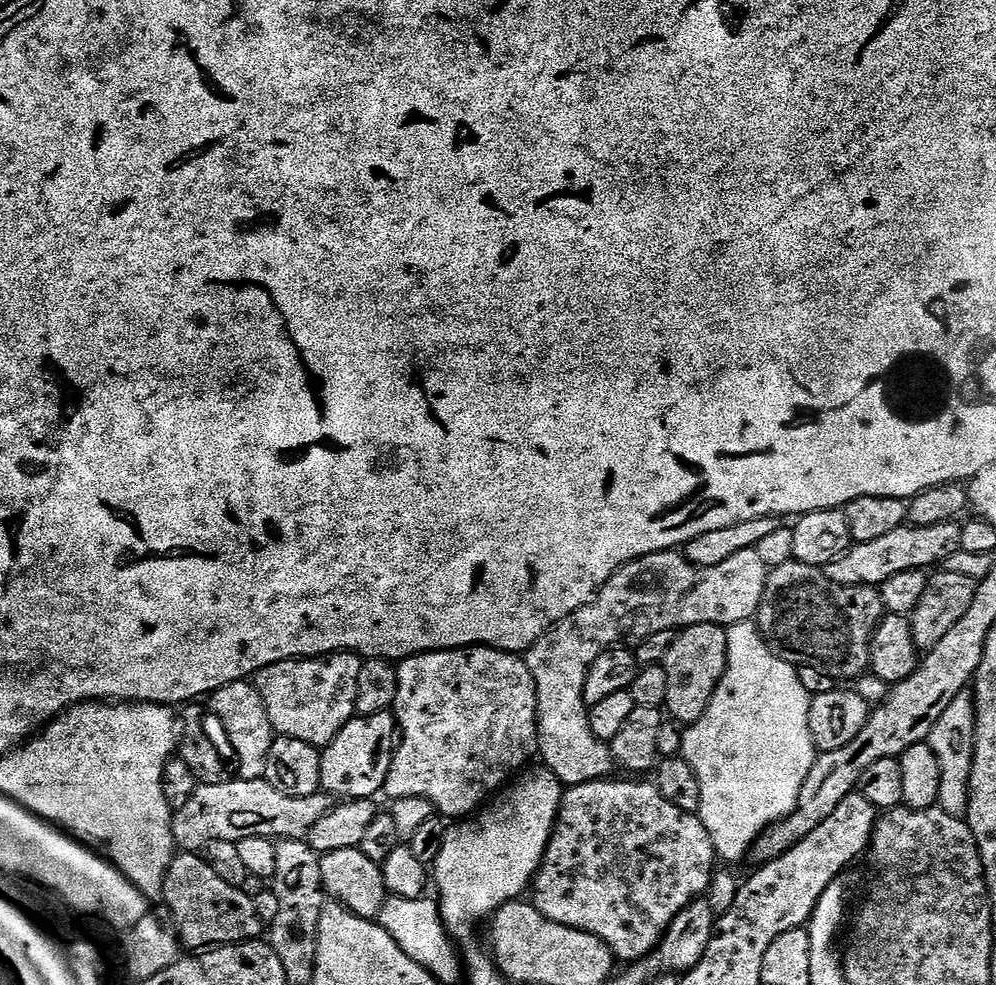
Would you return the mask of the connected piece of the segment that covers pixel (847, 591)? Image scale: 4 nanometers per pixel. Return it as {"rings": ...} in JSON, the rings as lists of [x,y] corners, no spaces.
{"rings":[[[792,559],[769,571],[768,589],[760,603],[758,623],[765,640],[793,664],[813,664],[815,668],[823,668],[825,672],[837,678],[859,678],[869,671],[872,662],[872,640],[885,615],[886,609],[879,587],[870,584],[842,586],[830,579],[822,568],[806,566]]]}

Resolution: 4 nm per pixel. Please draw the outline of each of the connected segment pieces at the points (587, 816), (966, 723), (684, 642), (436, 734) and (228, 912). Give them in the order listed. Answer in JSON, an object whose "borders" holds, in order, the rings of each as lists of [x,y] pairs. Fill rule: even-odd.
{"borders":[[[[605,778],[585,784],[574,784],[565,793],[565,803],[553,837],[553,843],[536,882],[534,903],[538,910],[542,910],[542,914],[546,914],[548,918],[559,924],[578,930],[586,930],[595,936],[602,937],[611,945],[613,951],[618,953],[621,961],[635,962],[643,960],[645,956],[655,952],[661,940],[667,936],[668,930],[676,921],[677,916],[711,889],[714,873],[718,868],[718,851],[715,841],[712,840],[711,830],[704,825],[704,821],[700,819],[699,815],[682,810],[674,802],[670,802],[660,793],[655,783],[643,784],[640,781],[643,779],[640,778],[632,778],[636,780],[616,779]]],[[[964,691],[950,702],[950,707],[942,713],[942,718],[934,722],[934,730],[928,735],[927,744],[938,754],[938,764],[942,770],[942,786],[938,807],[951,816],[961,818],[968,815],[970,802],[970,780],[976,745],[976,698],[971,691]]],[[[695,624],[683,629],[677,635],[674,646],[670,646],[663,665],[668,682],[667,715],[680,726],[698,722],[698,718],[706,714],[728,665],[727,627],[723,624]]],[[[483,646],[449,648],[442,652],[420,652],[417,656],[410,656],[399,665],[398,671],[401,675],[398,709],[400,708],[401,713],[399,712],[399,715],[402,717],[402,739],[398,744],[392,773],[388,775],[388,781],[384,783],[384,792],[387,795],[392,795],[392,798],[422,796],[435,802],[443,815],[464,818],[475,813],[489,798],[495,797],[517,773],[527,769],[533,763],[533,761],[531,762],[532,759],[537,759],[542,743],[540,735],[540,694],[536,687],[536,678],[531,668],[528,667],[527,659],[521,658],[515,652],[501,652],[499,648]]],[[[184,852],[177,855],[164,875],[162,904],[168,907],[167,915],[174,925],[177,937],[185,949],[208,950],[213,946],[226,944],[243,944],[245,940],[254,940],[261,935],[265,921],[257,901],[243,892],[243,887],[231,884],[218,874],[218,870],[208,863],[203,855],[195,852]]]]}

